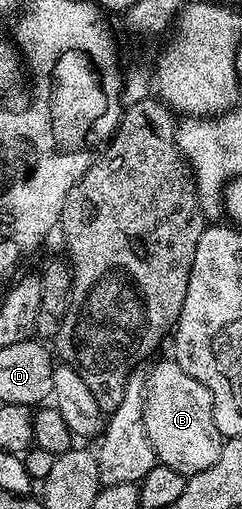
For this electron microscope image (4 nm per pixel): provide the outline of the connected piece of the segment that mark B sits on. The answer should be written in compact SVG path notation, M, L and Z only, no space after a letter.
M167 358L152 366L141 399L143 429L158 463L177 470L184 478L190 478L197 472L209 470L209 466L217 462L225 437L217 430L209 390L201 386L197 378L189 378L174 359Z

